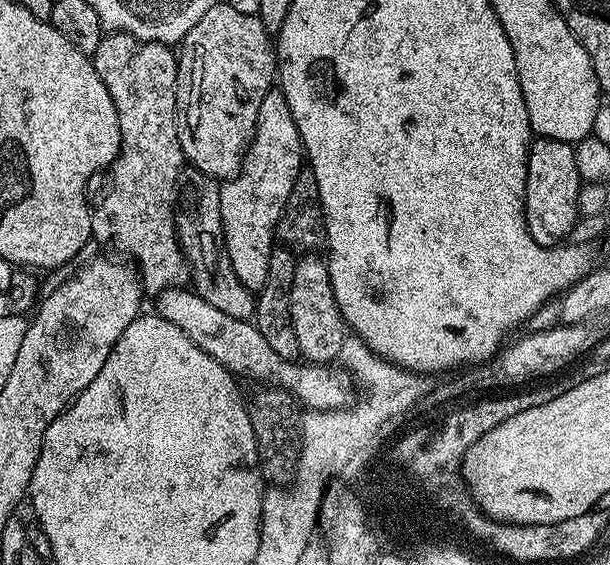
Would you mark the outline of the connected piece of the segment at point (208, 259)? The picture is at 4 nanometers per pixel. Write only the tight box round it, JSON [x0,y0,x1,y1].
[177,172,256,321]

